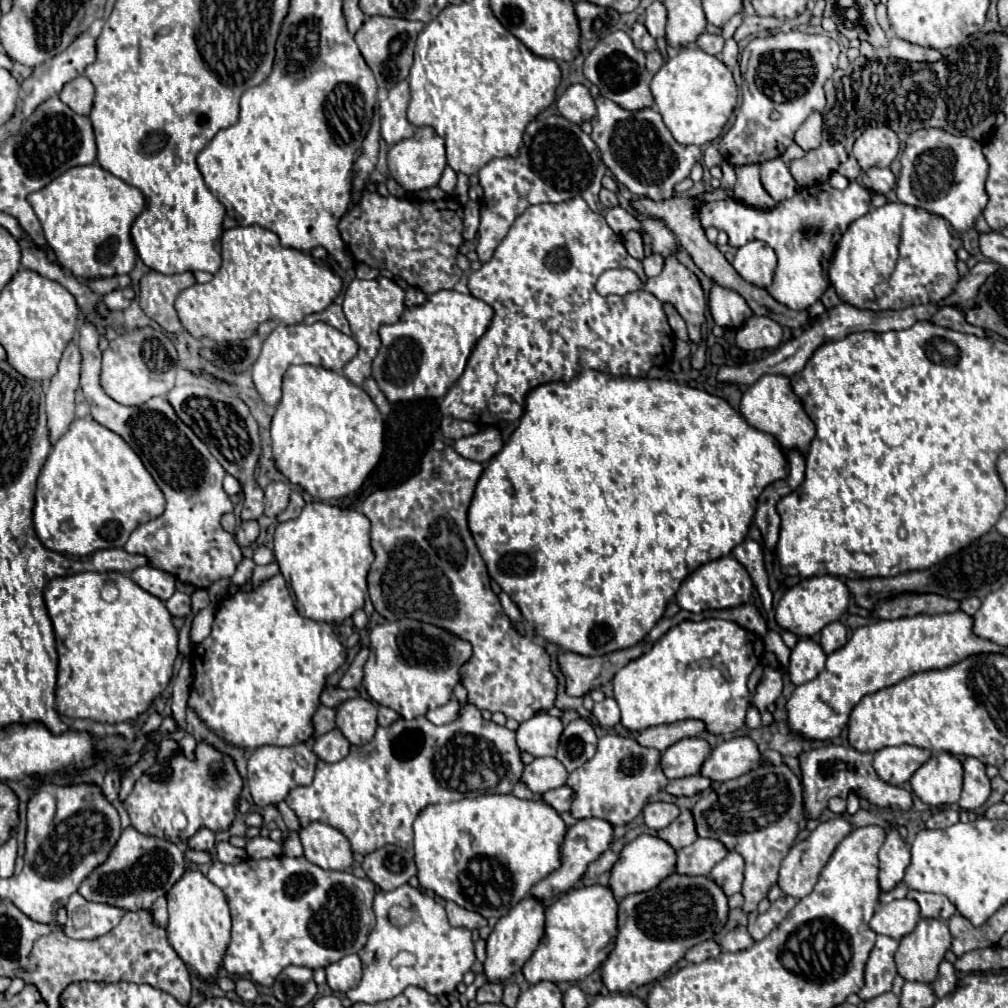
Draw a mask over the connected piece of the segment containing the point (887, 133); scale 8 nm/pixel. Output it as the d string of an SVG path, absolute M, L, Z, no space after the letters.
M890 127L866 129L854 143L854 157L860 167L868 171L870 167L890 167L900 151L900 139Z

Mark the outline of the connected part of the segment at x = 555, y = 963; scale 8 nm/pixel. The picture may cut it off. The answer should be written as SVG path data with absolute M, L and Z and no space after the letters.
M590 885L568 891L546 911L544 937L534 955L524 965L524 977L530 985L540 981L582 981L596 971L612 951L616 939L616 901L612 891L602 885Z

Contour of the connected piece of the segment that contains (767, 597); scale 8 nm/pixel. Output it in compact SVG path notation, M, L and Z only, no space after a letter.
M746 539L732 553L746 567L746 571L750 573L750 577L754 581L754 587L758 589L758 593L762 597L764 609L770 611L772 609L773 595L770 587L768 587L768 575L766 575L766 569L764 569L762 545L752 541L752 539Z

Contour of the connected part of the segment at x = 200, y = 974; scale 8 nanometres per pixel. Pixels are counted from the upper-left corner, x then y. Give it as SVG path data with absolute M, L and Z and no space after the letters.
M186 869L186 873L170 889L166 899L170 913L170 921L166 927L170 947L186 963L192 975L196 975L204 983L214 983L218 969L224 963L224 955L230 945L230 931L232 931L230 911L224 893L214 883L210 883L200 871Z

